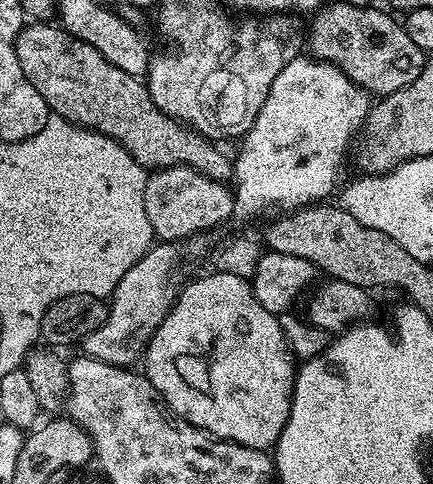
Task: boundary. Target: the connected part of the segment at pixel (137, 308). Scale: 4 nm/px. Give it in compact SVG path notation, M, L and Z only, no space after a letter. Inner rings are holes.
M212 231L197 232L182 240L162 240L154 243L152 248L119 278L119 286L115 286L113 295L108 301L106 321L94 333L83 341L84 355L94 356L108 364L118 366L132 365L132 360L144 353L149 340L153 337L163 318L173 309L173 303L181 293L186 283L185 267L201 260L209 252L213 244ZM128 284L133 284L133 289L128 292Z

